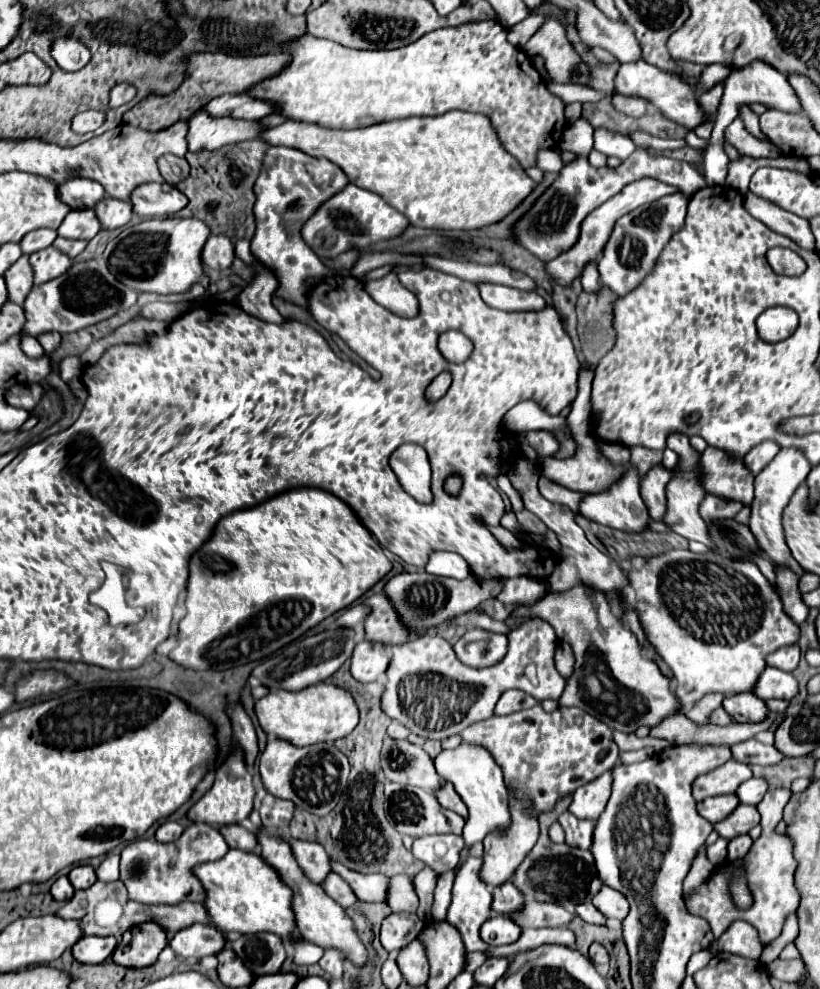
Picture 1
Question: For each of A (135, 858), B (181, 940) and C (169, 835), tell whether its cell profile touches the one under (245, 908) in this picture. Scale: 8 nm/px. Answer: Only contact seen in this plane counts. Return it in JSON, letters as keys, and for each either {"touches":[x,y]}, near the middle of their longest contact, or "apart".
{"A":{"touches":[198,878]},"B":{"touches":[219,930]},"C":"apart"}

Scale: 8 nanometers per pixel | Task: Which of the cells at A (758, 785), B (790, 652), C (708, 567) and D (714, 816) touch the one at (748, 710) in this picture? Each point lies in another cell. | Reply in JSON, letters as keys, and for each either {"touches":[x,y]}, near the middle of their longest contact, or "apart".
{"A":"apart","B":"apart","C":{"touches":[739,693]},"D":"apart"}

